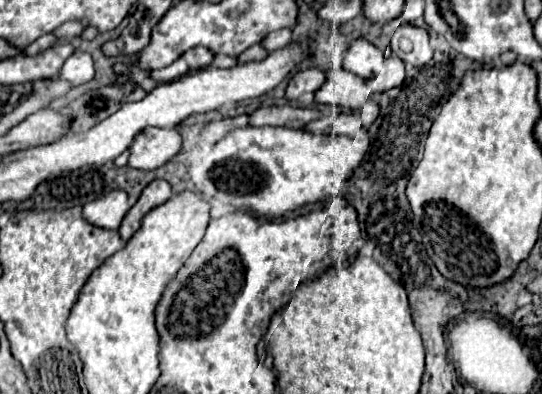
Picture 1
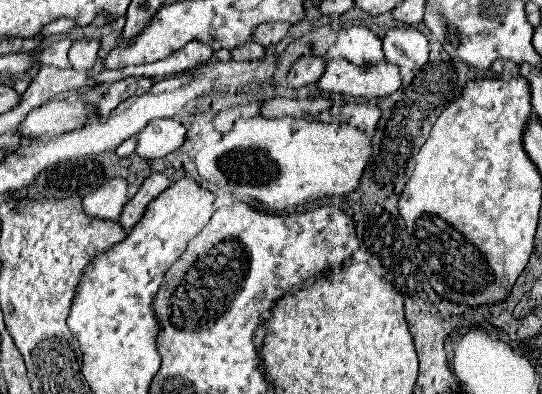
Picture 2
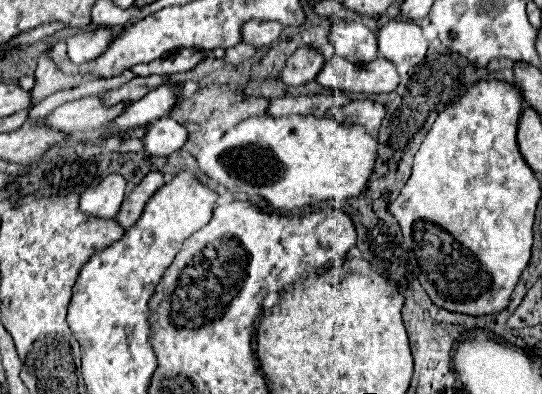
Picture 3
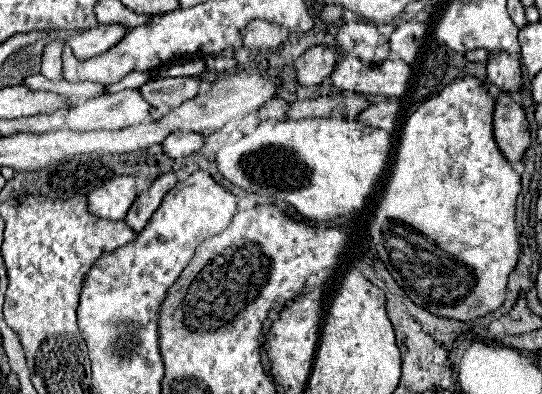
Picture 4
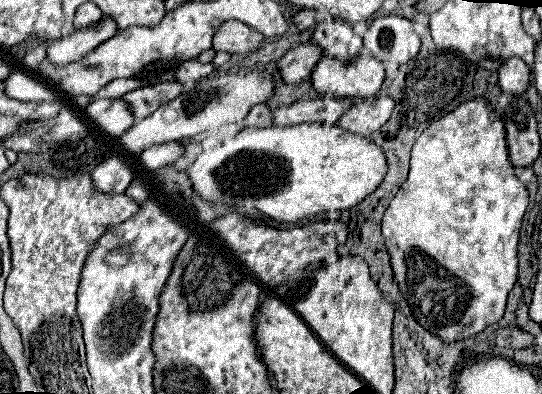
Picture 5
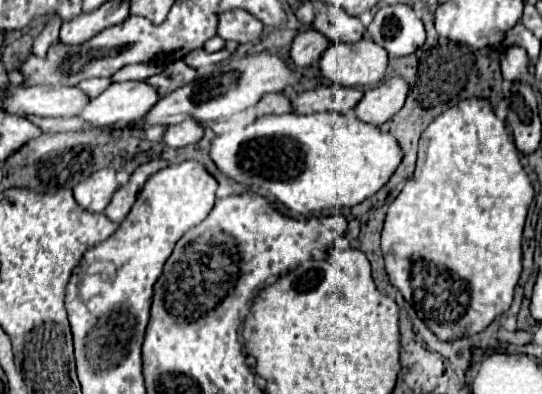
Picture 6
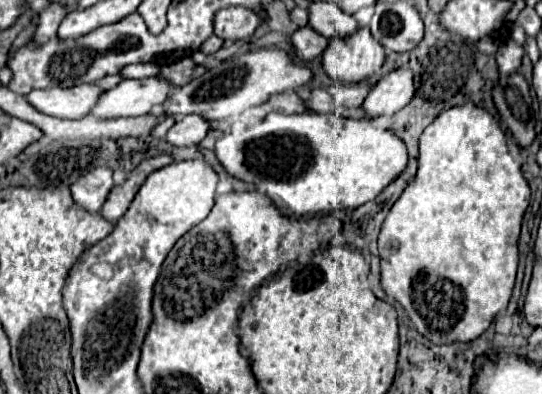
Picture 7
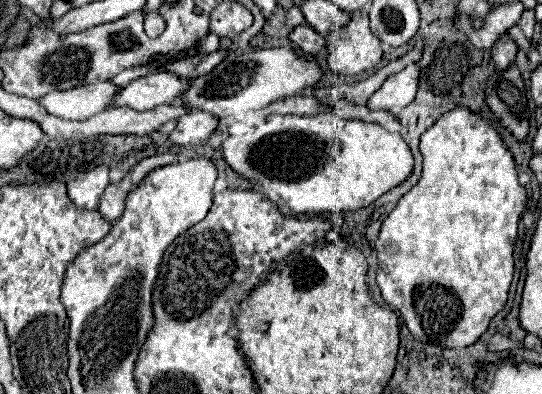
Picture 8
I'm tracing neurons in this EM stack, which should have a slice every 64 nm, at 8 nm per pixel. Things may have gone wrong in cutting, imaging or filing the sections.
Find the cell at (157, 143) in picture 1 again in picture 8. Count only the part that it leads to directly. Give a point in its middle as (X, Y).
(195, 128)

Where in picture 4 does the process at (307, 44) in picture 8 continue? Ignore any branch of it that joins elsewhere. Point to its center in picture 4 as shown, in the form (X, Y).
(316, 65)

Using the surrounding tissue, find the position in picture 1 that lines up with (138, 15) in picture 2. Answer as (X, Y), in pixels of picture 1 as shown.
(135, 23)

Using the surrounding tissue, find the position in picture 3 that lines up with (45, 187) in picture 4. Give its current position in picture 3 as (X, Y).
(37, 184)

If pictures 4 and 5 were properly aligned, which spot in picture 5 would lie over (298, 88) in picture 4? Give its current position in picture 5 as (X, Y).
(276, 94)

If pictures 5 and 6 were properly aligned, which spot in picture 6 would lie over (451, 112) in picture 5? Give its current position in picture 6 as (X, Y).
(458, 104)

